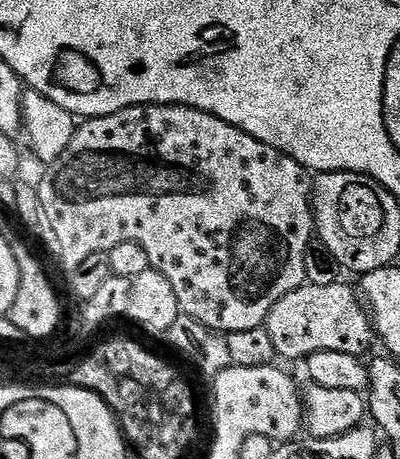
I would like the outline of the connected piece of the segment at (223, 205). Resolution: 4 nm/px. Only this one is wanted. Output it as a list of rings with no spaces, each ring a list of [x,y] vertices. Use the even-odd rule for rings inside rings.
[[[149,103],[146,107],[129,107],[120,113],[85,120],[77,128],[68,149],[65,149],[56,161],[49,163],[44,171],[46,172],[43,173],[42,180],[37,180],[36,183],[41,218],[46,227],[50,226],[50,235],[58,246],[58,259],[66,266],[67,272],[74,271],[76,265],[81,265],[87,257],[92,257],[92,253],[106,253],[116,249],[116,245],[124,245],[124,241],[136,241],[136,245],[143,246],[144,253],[148,253],[151,268],[164,273],[172,289],[176,289],[179,312],[188,318],[194,318],[200,325],[221,333],[263,326],[268,313],[272,313],[272,305],[276,305],[280,297],[292,293],[306,283],[304,253],[316,235],[311,172],[280,149],[272,149],[272,145],[256,141],[256,137],[244,133],[236,125],[228,125],[228,121],[212,117],[212,113],[191,107]]]

